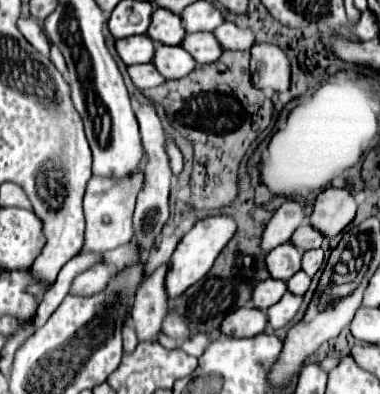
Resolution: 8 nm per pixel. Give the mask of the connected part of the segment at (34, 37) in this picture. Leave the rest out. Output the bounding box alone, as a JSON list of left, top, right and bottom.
[16,18,50,56]

